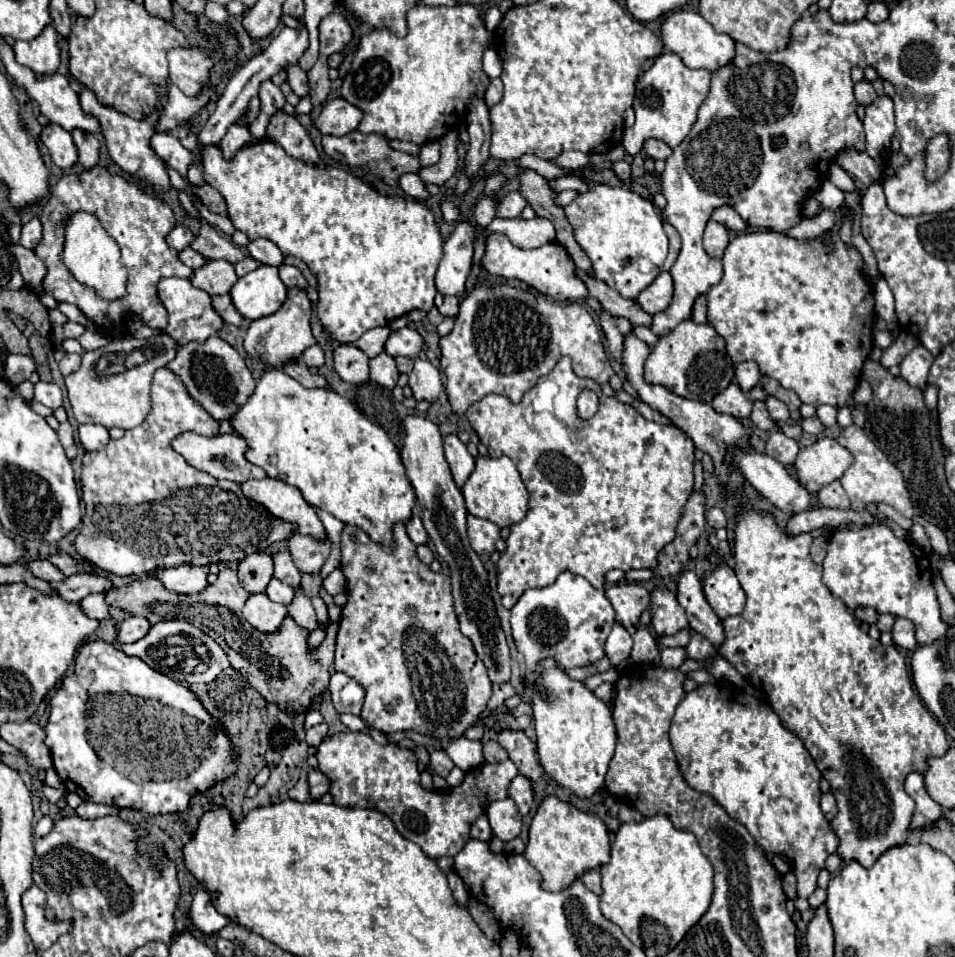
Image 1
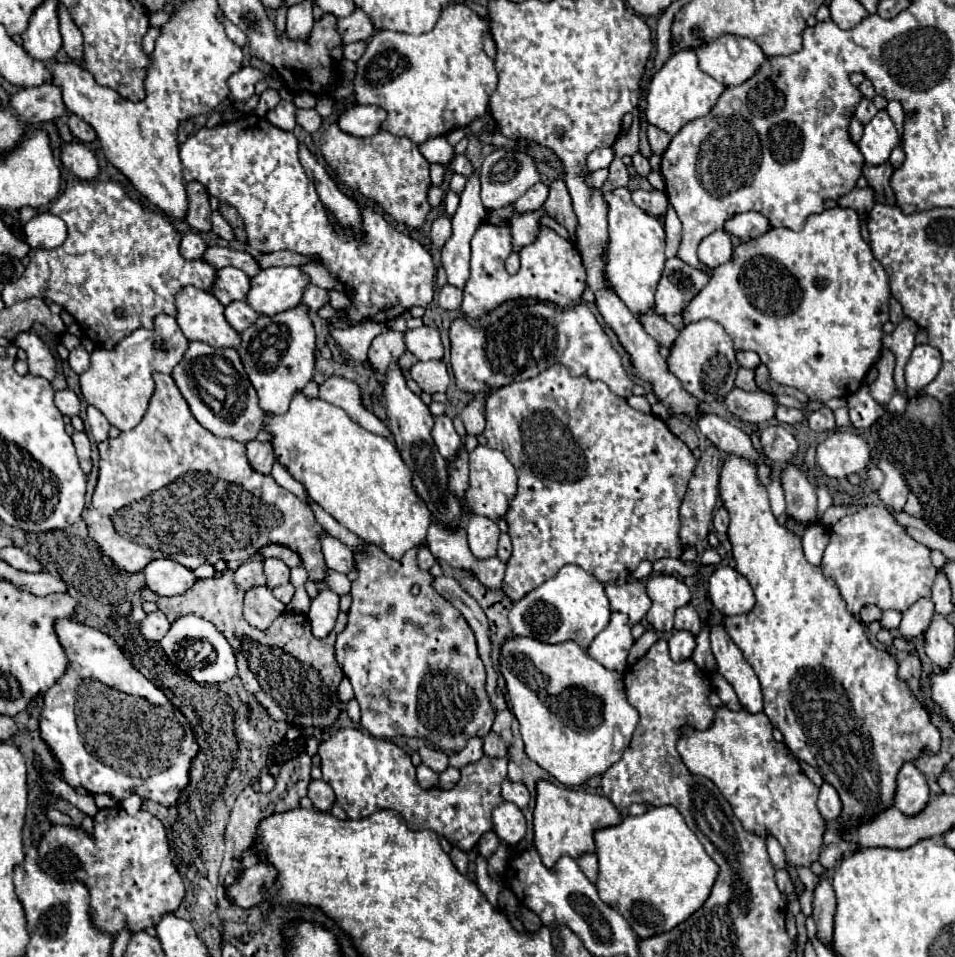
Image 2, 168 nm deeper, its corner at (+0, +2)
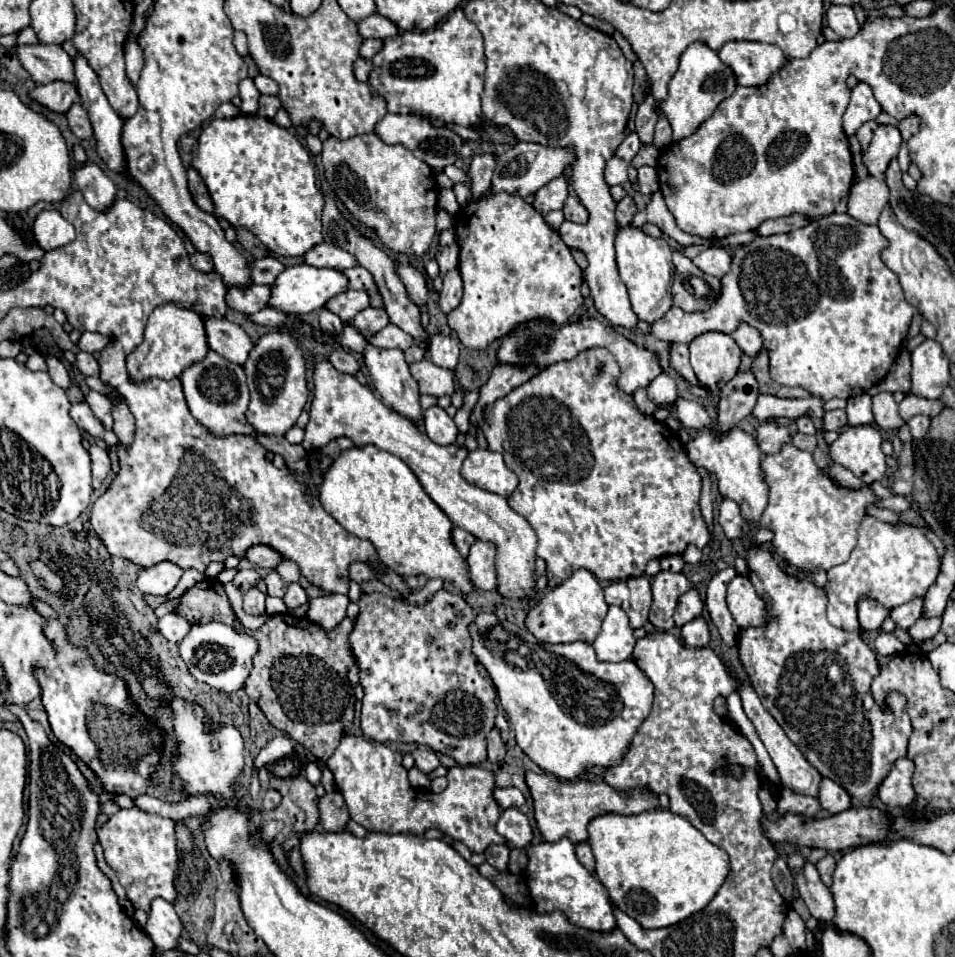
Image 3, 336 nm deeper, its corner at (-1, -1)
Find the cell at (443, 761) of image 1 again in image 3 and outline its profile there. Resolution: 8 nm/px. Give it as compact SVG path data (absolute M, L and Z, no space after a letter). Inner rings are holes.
M418 747L414 753L412 753L414 761L416 761L416 767L424 773L432 773L436 767L440 767L440 761L436 757L436 753L430 749L430 747Z

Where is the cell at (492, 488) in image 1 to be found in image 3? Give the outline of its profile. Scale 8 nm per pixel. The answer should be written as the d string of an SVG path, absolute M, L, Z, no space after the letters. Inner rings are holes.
M476 449L468 453L462 465L462 477L468 483L502 497L512 495L512 491L518 487L518 477L504 465L502 455L488 449Z

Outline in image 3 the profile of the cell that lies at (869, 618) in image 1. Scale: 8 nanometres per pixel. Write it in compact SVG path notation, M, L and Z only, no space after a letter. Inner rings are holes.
M860 601L858 605L858 621L860 621L860 627L866 629L866 631L878 631L882 621L888 617L888 609L884 609L878 601Z

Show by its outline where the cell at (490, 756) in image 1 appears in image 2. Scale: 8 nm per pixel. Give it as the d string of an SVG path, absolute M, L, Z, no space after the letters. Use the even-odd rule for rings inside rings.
M489 732L483 738L483 744L485 744L485 754L487 756L491 756L491 758L505 758L507 756L507 746L503 744L503 740L495 732Z

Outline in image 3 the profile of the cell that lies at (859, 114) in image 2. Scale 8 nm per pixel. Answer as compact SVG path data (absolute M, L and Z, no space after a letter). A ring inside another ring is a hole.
M866 121L858 131L856 131L856 137L858 137L858 141L862 143L862 147L866 149L868 147L868 141L872 139L872 133L874 133L874 129L878 127L878 123L876 121Z

